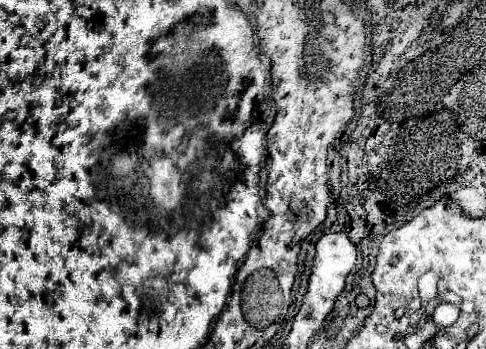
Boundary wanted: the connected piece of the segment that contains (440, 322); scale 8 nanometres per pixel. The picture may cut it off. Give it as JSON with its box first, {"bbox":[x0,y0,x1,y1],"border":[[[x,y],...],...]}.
{"bbox":[431,300,460,328],"border":[[[440,300],[431,316],[438,328],[447,328],[453,325],[459,317],[460,309],[458,305],[443,300]]]}

